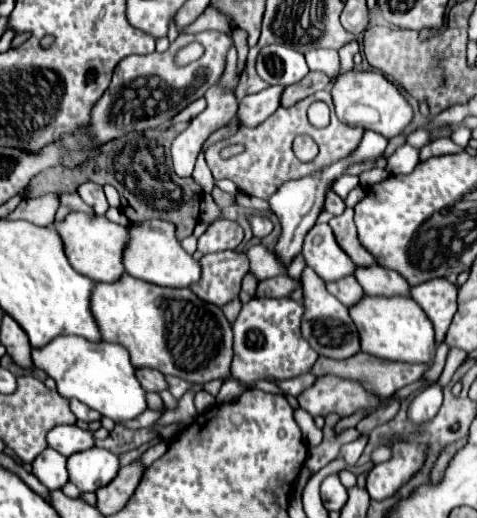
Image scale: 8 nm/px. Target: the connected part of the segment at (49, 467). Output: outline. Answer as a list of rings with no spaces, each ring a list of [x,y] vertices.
[[[47,448],[47,452],[41,452],[35,458],[33,474],[49,490],[59,490],[59,488],[63,488],[63,484],[69,482],[69,474],[67,474],[67,464],[65,462],[67,462],[65,456],[61,456],[53,448]]]

